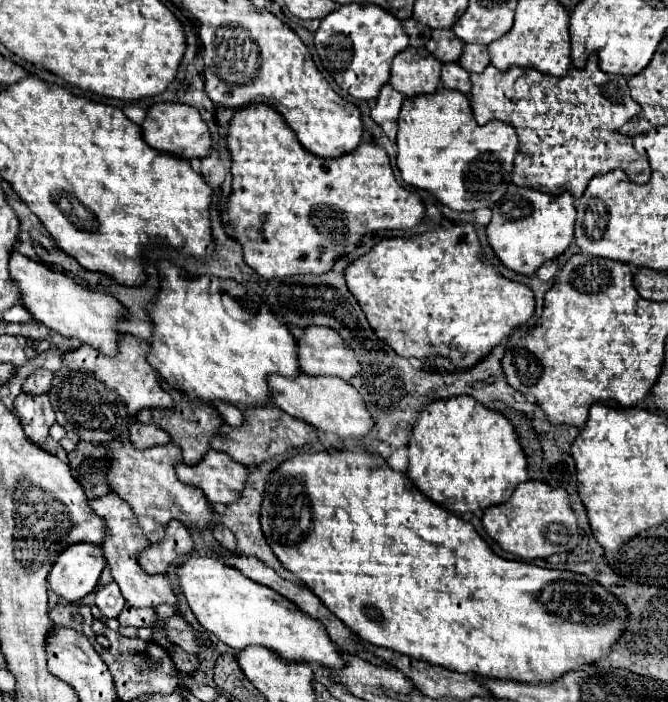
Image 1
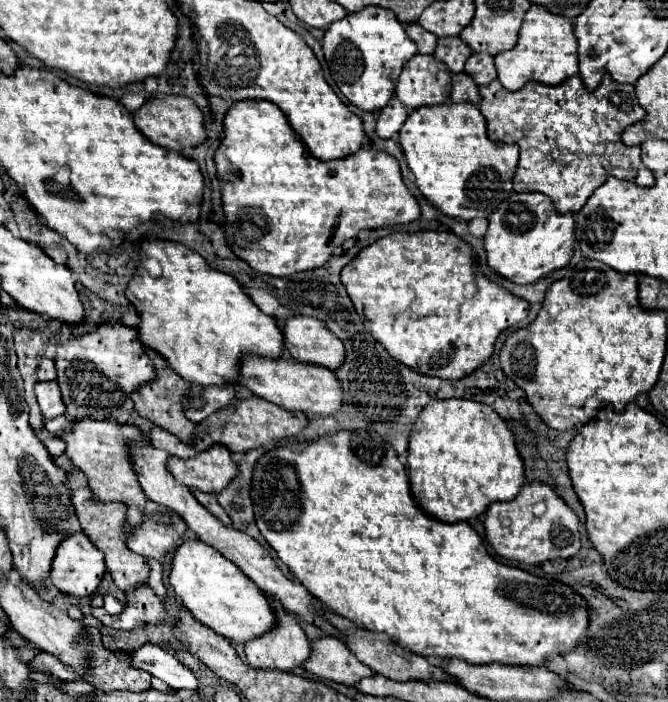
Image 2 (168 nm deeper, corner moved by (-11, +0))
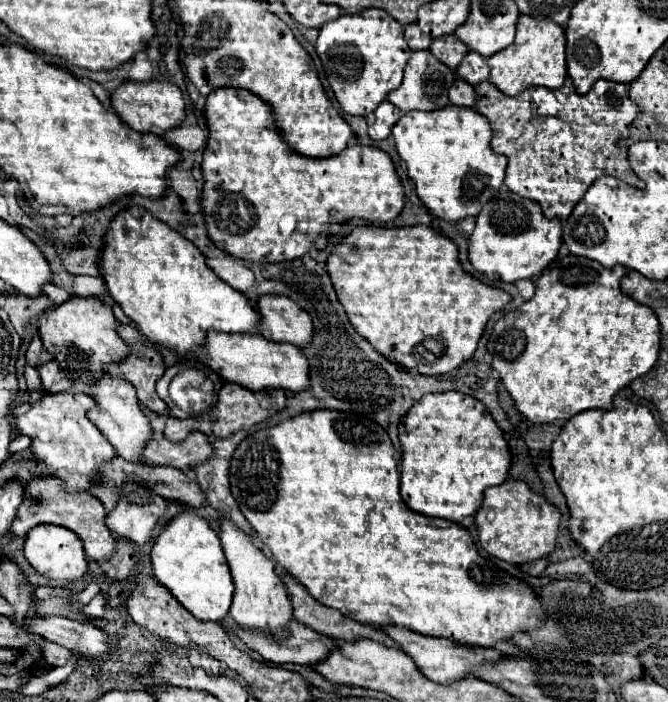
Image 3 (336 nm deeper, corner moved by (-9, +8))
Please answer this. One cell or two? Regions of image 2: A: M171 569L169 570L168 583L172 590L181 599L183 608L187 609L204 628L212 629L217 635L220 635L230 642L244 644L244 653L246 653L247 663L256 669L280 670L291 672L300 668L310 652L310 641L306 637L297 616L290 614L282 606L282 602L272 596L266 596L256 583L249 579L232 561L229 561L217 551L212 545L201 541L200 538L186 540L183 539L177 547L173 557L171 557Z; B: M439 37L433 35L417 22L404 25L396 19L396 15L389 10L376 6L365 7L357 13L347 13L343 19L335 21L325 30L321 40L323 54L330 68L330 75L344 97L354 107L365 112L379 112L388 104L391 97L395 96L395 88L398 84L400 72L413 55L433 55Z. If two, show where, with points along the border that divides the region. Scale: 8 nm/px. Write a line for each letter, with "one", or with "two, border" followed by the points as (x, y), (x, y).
A: two, border (267, 596), (267, 602), (274, 616), (272, 625), (268, 630), (242, 643)
B: two, border (405, 25), (404, 29), (407, 36), (416, 45), (417, 52)

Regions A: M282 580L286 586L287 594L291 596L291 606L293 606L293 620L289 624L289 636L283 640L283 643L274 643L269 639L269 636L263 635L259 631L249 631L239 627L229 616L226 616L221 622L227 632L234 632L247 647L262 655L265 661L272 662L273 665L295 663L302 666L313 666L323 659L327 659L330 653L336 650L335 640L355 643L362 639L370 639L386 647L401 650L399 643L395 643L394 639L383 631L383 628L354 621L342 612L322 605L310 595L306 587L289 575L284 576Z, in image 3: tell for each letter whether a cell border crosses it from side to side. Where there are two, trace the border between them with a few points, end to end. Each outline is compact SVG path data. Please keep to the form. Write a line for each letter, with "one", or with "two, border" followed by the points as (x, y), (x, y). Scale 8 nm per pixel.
A: two, border (293, 620), (302, 622), (314, 630), (335, 639)

